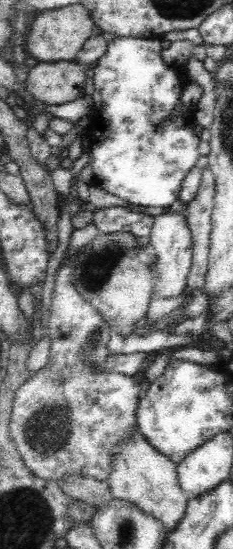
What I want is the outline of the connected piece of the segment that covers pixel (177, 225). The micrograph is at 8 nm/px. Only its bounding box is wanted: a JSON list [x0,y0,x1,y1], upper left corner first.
[148,199,193,297]

